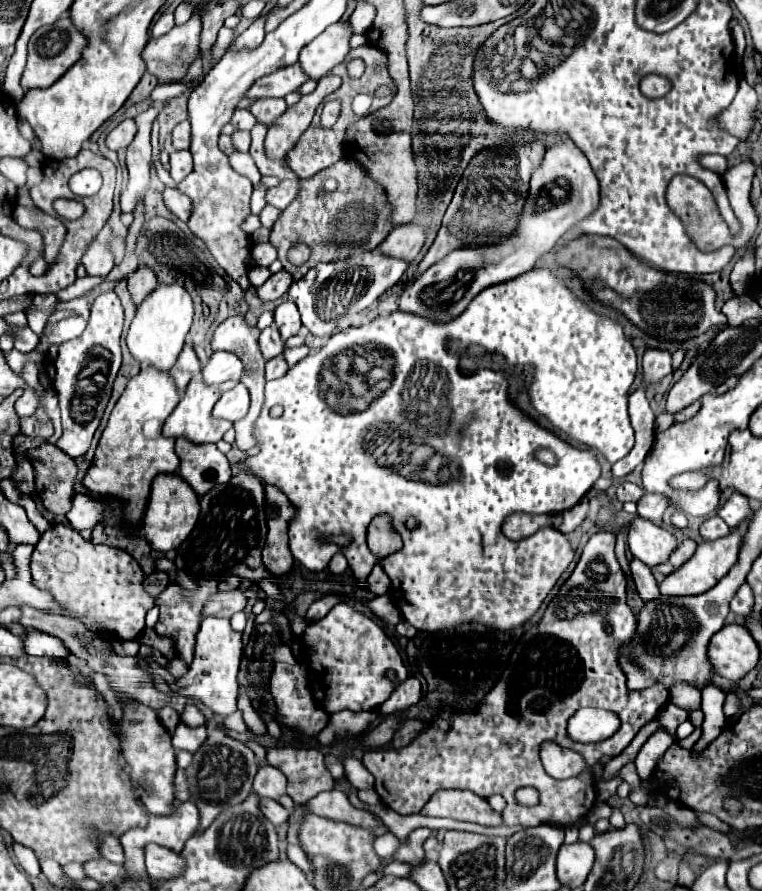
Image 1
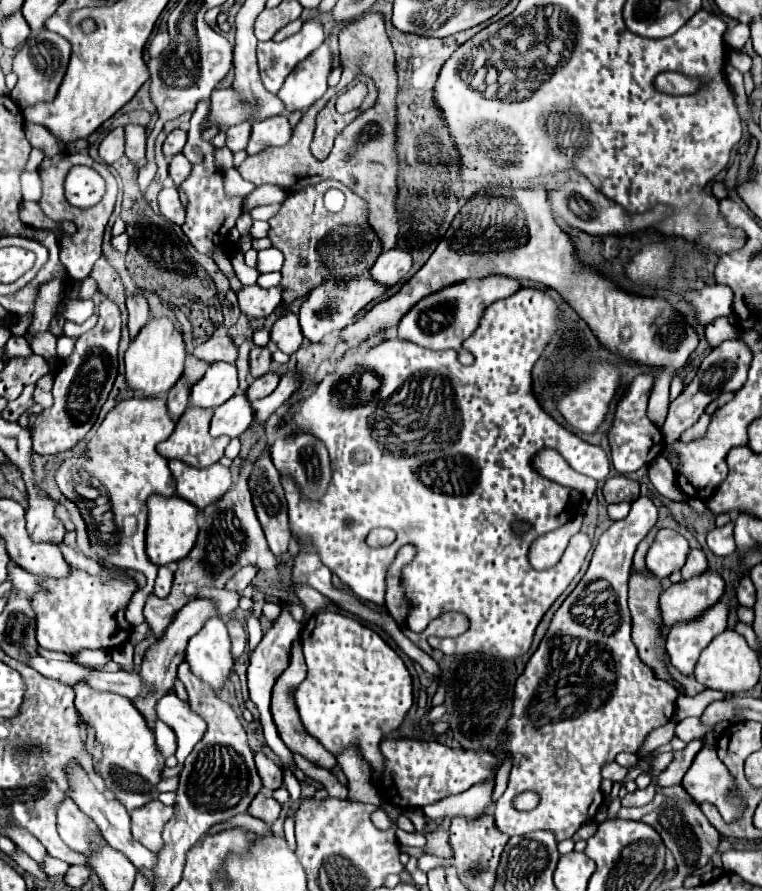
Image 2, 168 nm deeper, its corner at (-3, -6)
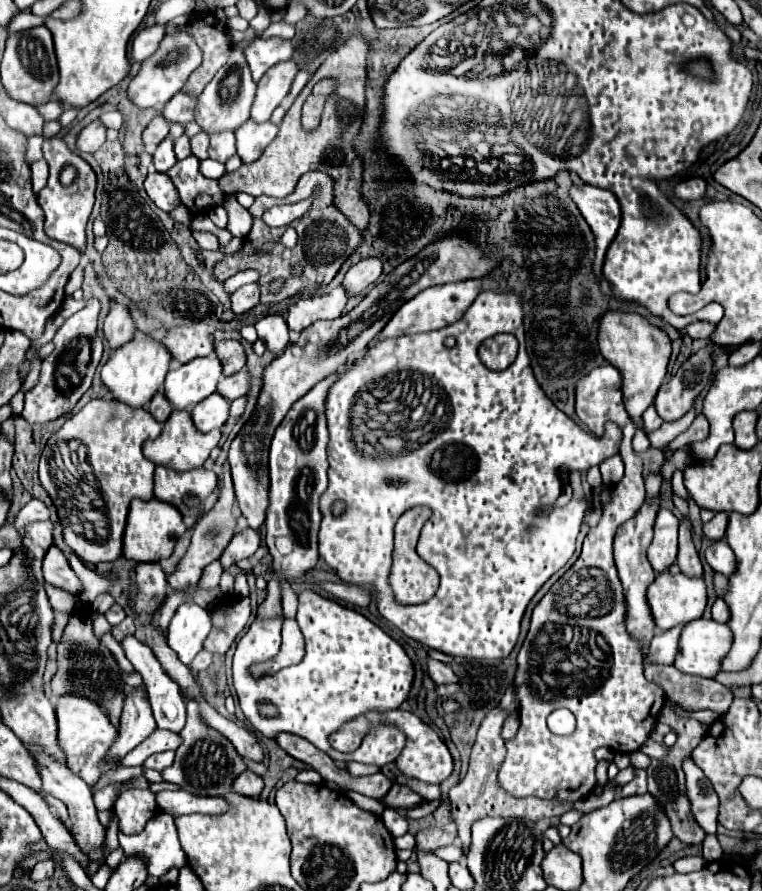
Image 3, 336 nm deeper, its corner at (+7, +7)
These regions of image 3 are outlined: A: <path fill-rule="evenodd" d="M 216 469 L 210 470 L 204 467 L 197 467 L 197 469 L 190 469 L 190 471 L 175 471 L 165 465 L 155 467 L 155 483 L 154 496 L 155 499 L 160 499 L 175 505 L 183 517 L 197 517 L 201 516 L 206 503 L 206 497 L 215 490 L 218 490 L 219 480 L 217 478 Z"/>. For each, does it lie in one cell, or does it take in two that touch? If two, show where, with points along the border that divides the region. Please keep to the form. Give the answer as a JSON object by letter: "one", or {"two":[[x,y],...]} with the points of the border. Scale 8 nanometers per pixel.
{"A":"one"}

